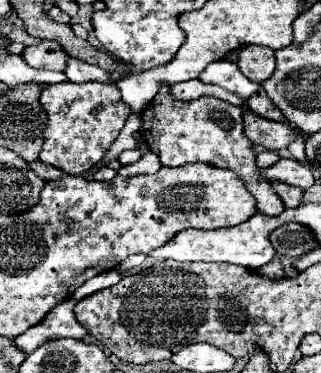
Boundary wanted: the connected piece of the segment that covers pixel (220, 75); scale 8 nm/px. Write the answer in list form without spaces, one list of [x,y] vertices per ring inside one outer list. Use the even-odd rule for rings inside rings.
[[[221,61],[219,65],[209,65],[201,75],[199,80],[205,81],[205,83],[213,83],[213,85],[219,85],[235,95],[239,95],[243,101],[247,101],[257,89],[259,85],[249,81],[235,63],[231,61]]]

